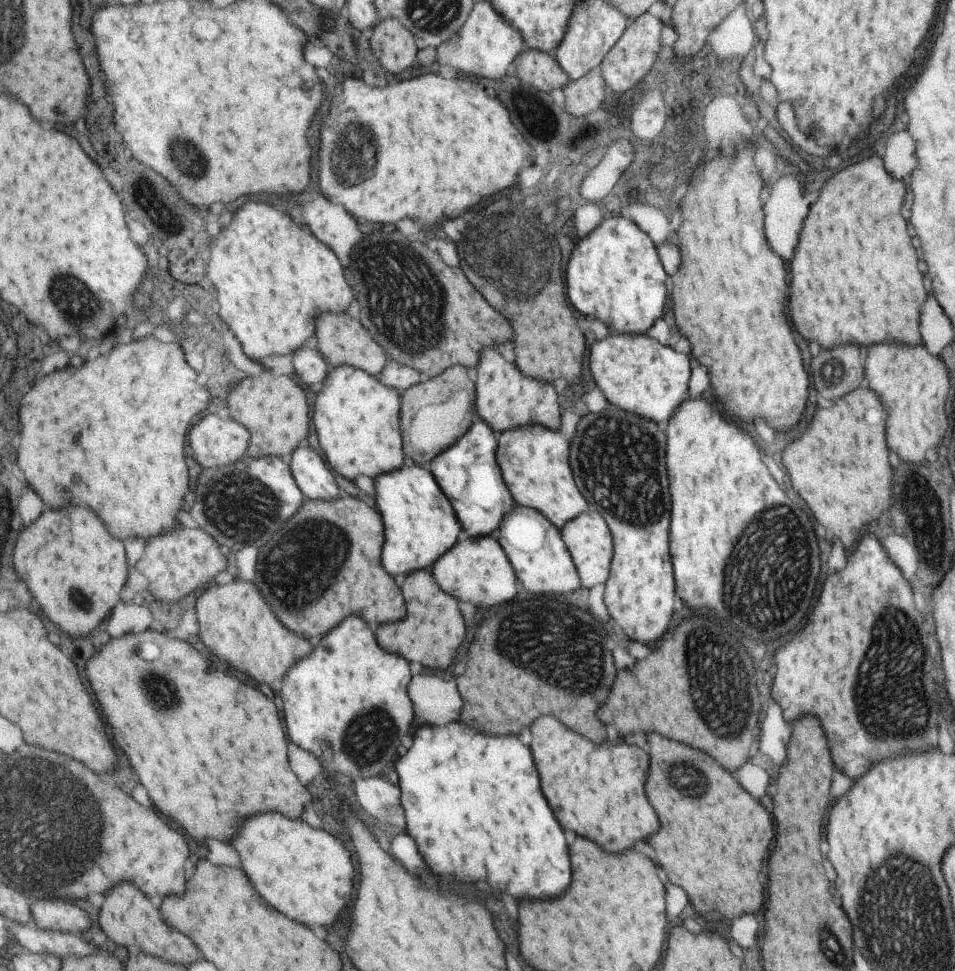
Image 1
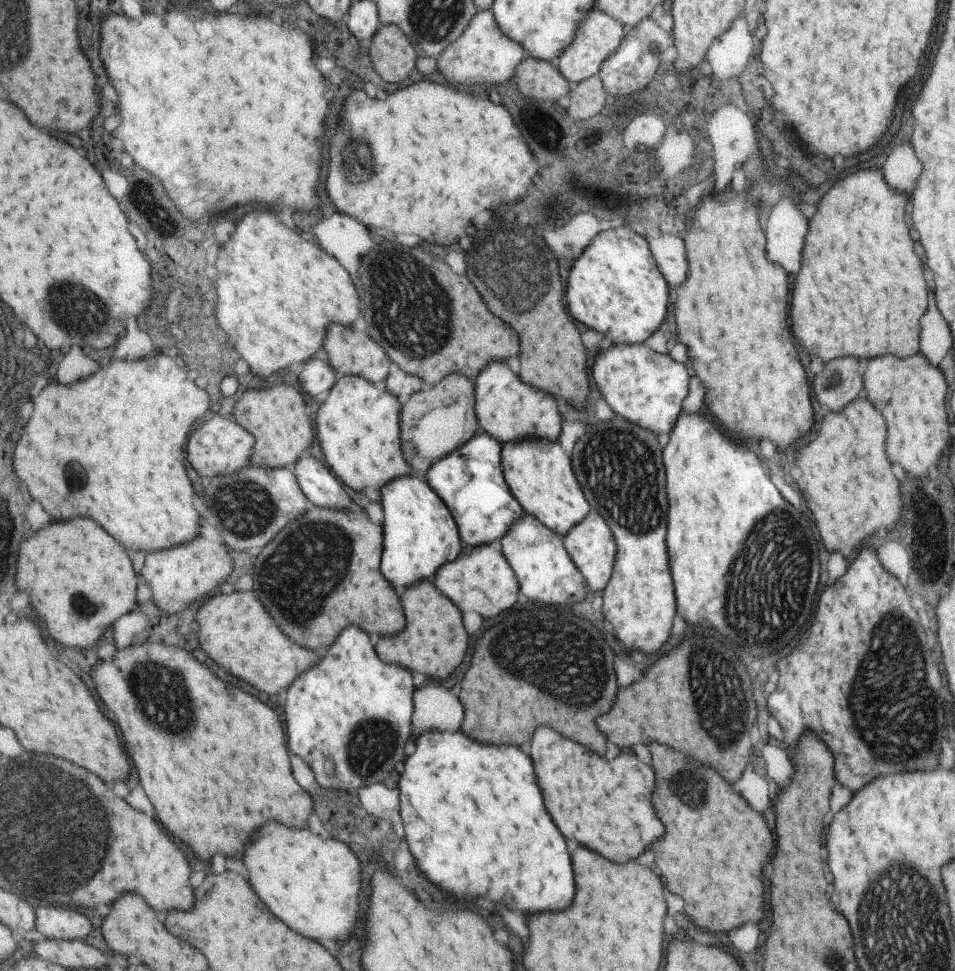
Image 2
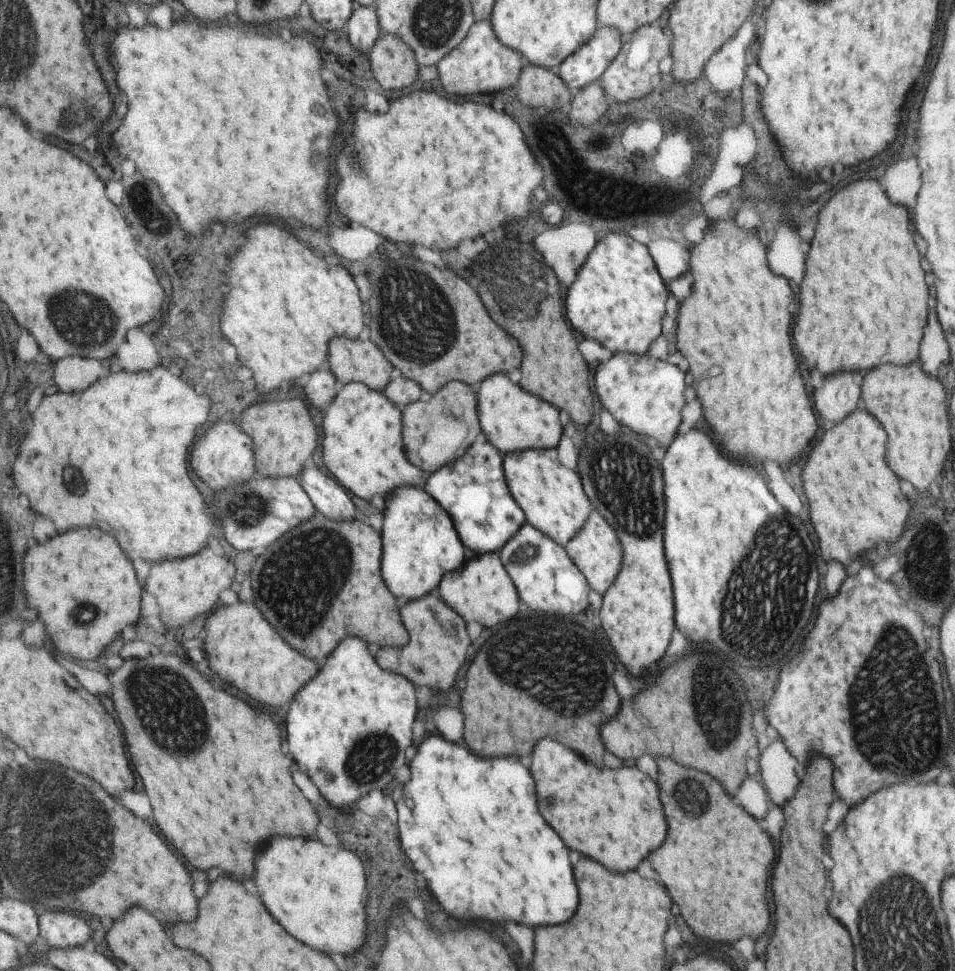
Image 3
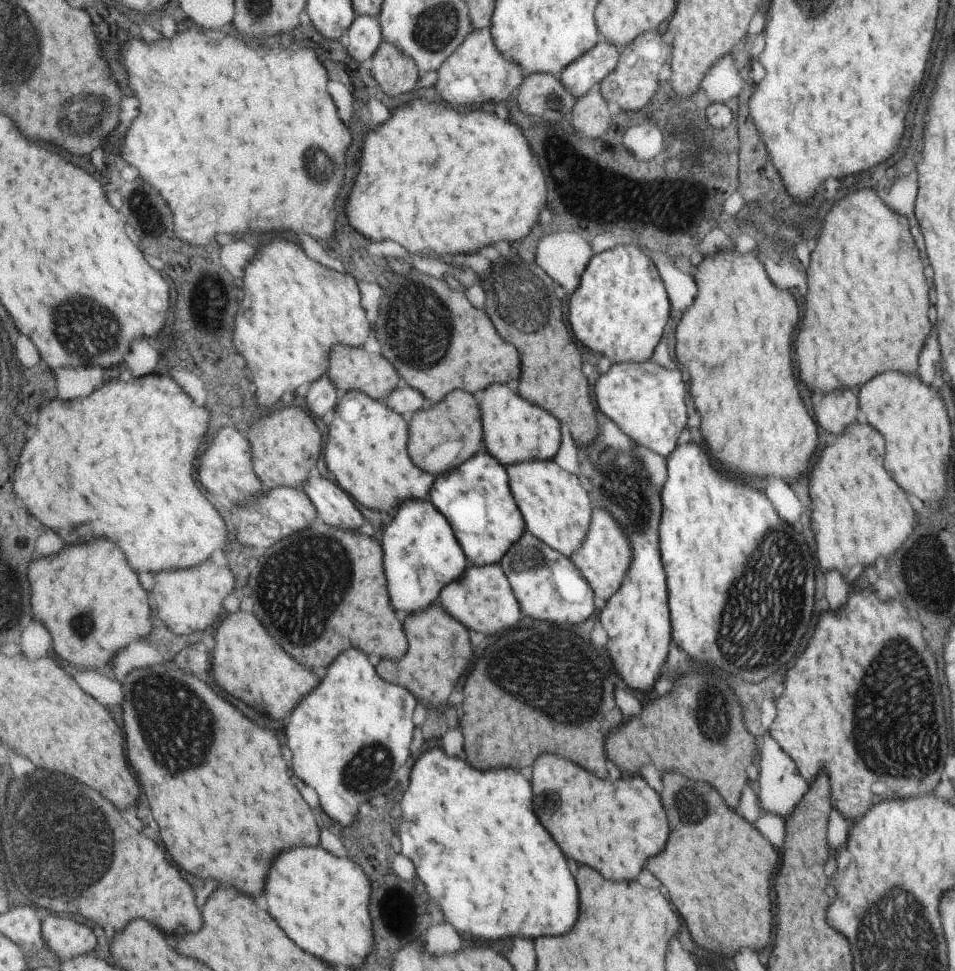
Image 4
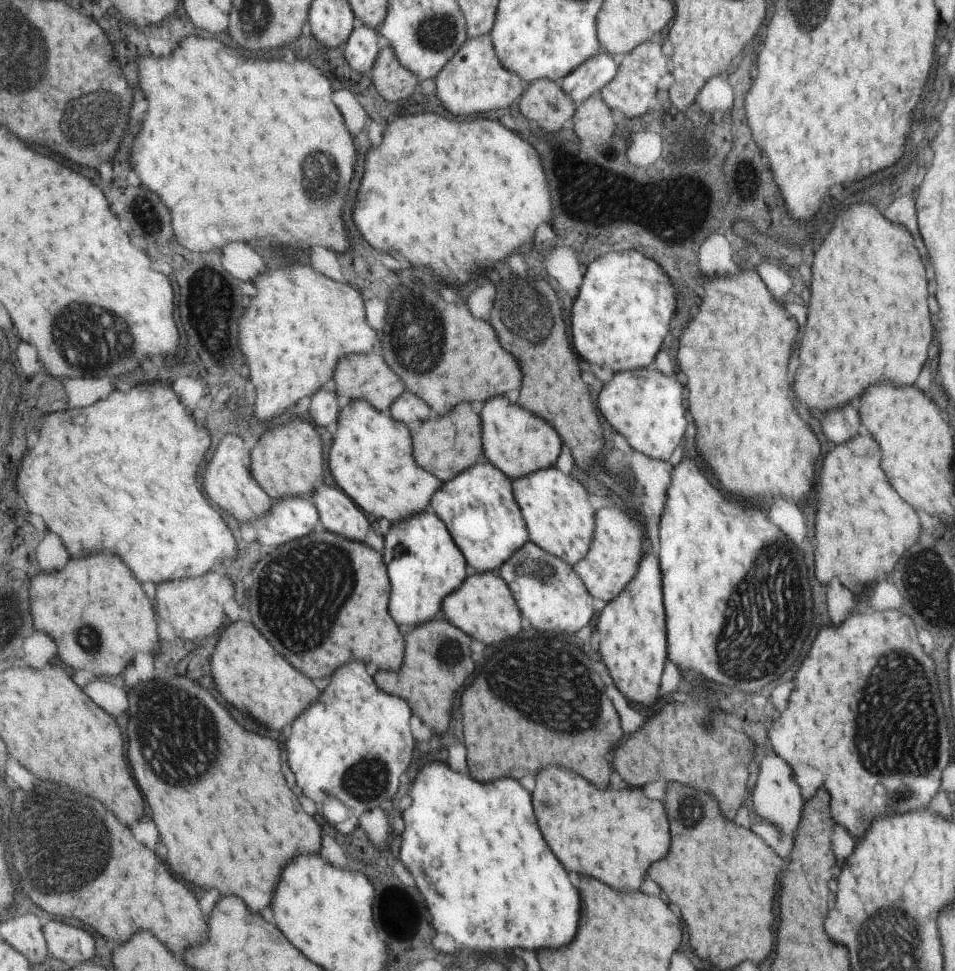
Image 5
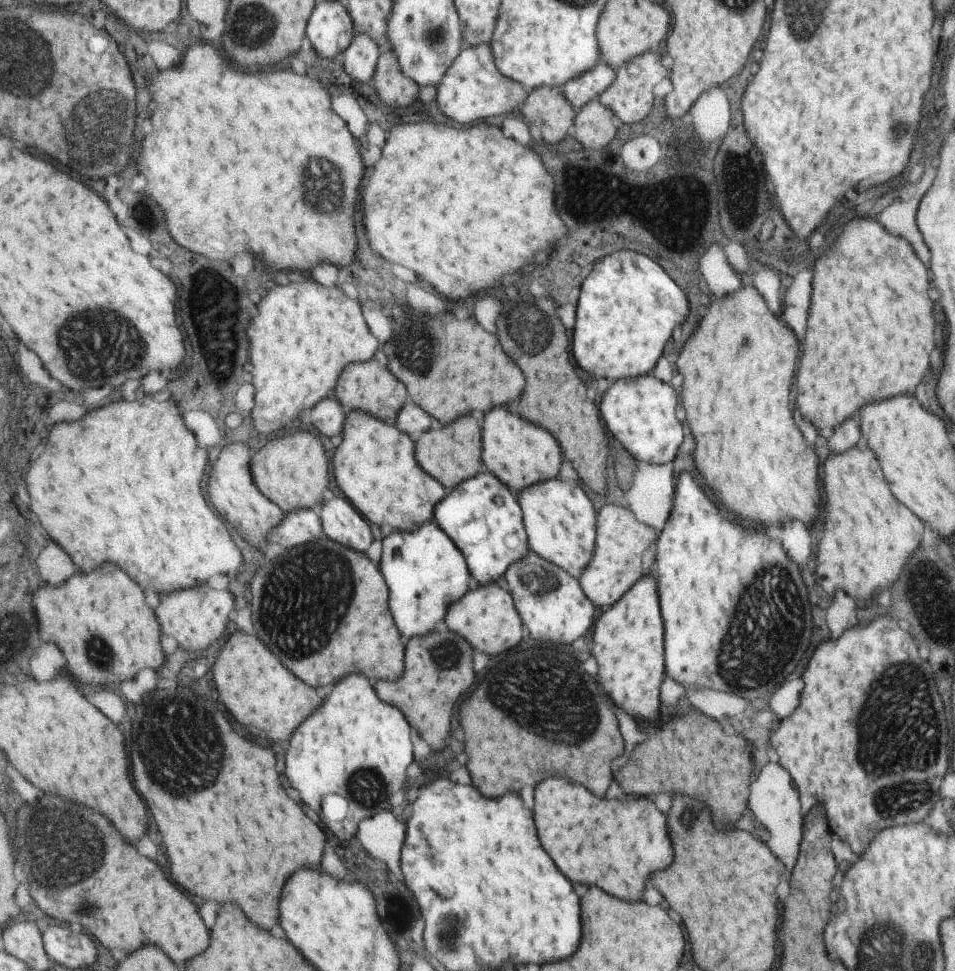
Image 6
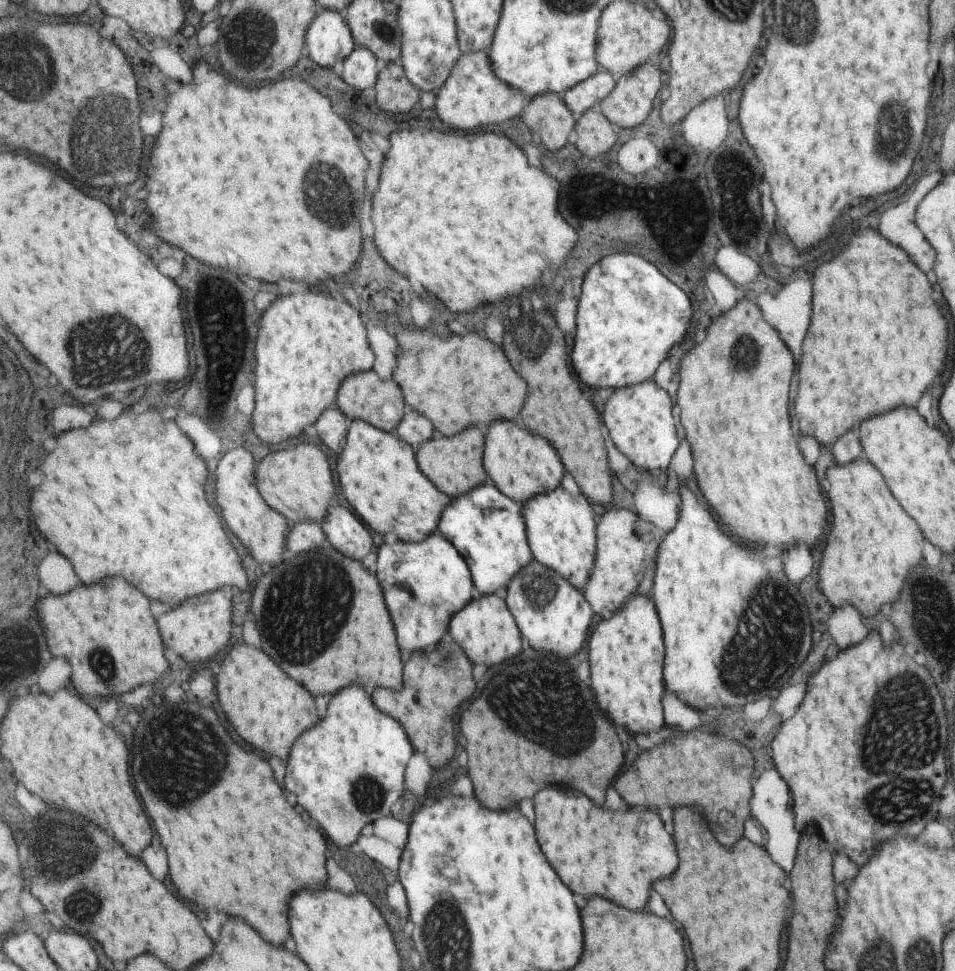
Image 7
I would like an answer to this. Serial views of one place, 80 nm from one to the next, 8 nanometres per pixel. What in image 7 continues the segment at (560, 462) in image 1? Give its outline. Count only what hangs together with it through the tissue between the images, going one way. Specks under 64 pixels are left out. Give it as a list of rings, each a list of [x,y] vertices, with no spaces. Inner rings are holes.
[[[559,486],[549,493],[534,496],[522,508],[533,560],[562,576],[563,580],[582,593],[594,567],[595,554],[595,522],[587,499],[581,498],[581,493],[566,493]]]

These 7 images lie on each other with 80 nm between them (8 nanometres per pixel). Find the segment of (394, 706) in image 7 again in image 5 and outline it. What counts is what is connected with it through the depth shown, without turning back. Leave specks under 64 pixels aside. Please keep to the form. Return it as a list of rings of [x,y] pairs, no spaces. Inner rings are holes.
[[[439,616],[424,625],[407,630],[406,659],[400,671],[379,671],[379,688],[408,701],[415,717],[419,717],[433,734],[441,736],[449,730],[455,694],[475,672],[471,656],[471,637],[445,617]]]

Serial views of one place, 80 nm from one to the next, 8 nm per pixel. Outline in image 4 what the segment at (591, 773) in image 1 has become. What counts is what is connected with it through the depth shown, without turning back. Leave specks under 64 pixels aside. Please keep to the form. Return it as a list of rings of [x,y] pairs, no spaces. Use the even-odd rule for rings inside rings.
[[[545,754],[535,760],[533,764],[533,810],[541,826],[555,840],[555,844],[567,844],[565,856],[569,856],[577,864],[597,868],[601,876],[609,876],[609,880],[613,882],[635,880],[645,860],[659,854],[663,844],[667,842],[669,828],[667,828],[667,818],[661,808],[661,802],[657,794],[651,788],[647,788],[647,784],[641,778],[631,776],[627,780],[617,780],[617,782],[597,780],[583,768],[569,764],[569,759],[563,754],[561,756]]]

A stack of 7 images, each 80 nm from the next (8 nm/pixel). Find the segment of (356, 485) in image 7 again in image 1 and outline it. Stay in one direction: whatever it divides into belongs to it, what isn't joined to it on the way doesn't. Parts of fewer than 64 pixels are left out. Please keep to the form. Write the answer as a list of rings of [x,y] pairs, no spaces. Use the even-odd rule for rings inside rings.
[[[342,365],[331,368],[323,392],[315,398],[314,427],[322,452],[341,476],[357,480],[361,474],[373,481],[405,466],[408,456],[400,423],[403,396],[364,370]]]

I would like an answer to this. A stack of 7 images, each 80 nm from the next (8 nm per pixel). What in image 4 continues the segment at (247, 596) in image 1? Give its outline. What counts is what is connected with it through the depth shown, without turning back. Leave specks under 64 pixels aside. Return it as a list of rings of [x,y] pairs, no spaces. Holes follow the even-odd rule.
[[[239,612],[226,614],[219,622],[212,640],[217,638],[217,652],[213,654],[213,670],[217,684],[237,700],[257,706],[265,714],[275,720],[283,720],[289,712],[293,712],[301,700],[315,690],[320,682],[317,676],[291,658],[265,630],[255,614]],[[243,652],[243,654],[241,654]],[[265,670],[265,672],[263,672]],[[265,682],[265,684],[263,684]]]

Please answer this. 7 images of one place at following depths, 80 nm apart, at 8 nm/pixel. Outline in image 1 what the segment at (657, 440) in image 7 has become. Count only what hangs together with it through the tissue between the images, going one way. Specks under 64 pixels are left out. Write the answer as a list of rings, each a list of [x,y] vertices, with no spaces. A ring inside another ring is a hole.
[[[611,333],[608,337],[596,340],[590,348],[589,370],[593,374],[596,388],[605,394],[607,402],[611,402],[615,408],[623,412],[637,414],[641,418],[649,418],[651,422],[667,420],[671,414],[675,414],[677,406],[687,396],[687,378],[689,378],[689,360],[685,354],[677,354],[671,348],[660,345],[658,341],[645,335],[630,335]]]

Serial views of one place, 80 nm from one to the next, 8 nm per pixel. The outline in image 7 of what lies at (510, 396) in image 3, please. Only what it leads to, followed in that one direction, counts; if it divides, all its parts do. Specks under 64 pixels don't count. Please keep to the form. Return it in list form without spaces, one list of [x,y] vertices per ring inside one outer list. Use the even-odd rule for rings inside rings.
[[[497,422],[489,426],[484,452],[484,467],[488,476],[506,497],[524,505],[534,496],[549,493],[560,486],[564,473],[563,462],[550,442],[517,430],[511,422]]]

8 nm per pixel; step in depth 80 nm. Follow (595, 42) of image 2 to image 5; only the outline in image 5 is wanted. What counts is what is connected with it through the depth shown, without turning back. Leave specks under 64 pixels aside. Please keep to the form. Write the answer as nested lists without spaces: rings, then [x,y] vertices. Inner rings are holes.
[[[600,50],[581,64],[575,71],[556,83],[575,104],[581,104],[595,92],[599,92],[615,76],[615,64],[608,53]]]

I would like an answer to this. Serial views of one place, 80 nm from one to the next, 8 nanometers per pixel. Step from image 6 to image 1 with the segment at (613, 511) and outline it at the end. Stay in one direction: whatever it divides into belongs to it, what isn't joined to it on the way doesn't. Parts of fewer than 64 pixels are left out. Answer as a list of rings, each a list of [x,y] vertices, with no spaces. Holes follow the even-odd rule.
[[[587,510],[560,528],[560,535],[567,545],[573,564],[577,568],[578,576],[585,588],[595,584],[603,584],[607,580],[611,557],[613,556],[612,536],[608,526],[597,512]]]

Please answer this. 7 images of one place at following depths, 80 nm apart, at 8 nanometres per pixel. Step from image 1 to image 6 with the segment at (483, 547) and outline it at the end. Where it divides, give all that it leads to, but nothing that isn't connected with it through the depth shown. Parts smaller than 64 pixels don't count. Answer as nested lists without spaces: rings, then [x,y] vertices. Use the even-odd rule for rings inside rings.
[[[503,583],[479,585],[477,590],[470,590],[459,602],[452,604],[444,626],[465,637],[469,644],[479,652],[489,656],[497,656],[505,650],[515,648],[523,638],[520,618],[513,608],[512,598],[506,591]]]

